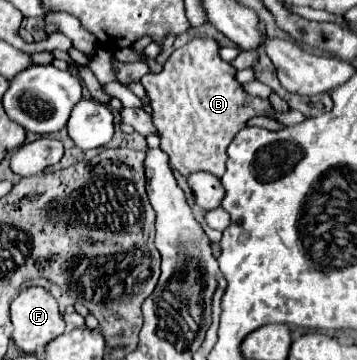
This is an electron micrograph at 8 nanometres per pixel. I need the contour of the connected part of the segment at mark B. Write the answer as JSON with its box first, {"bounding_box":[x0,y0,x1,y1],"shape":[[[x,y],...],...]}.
{"bounding_box":[141,38,271,178],"shape":[[[195,38],[187,42],[185,46],[177,48],[165,62],[163,72],[159,74],[145,74],[141,78],[141,84],[145,88],[147,98],[151,100],[153,108],[153,122],[161,134],[161,150],[169,156],[169,166],[177,170],[181,176],[189,176],[193,172],[209,172],[217,178],[221,178],[227,162],[227,146],[233,140],[233,136],[245,128],[247,120],[253,116],[269,116],[271,102],[267,98],[249,98],[249,94],[241,88],[241,84],[235,80],[235,68],[229,62],[223,62],[219,58],[219,44],[211,38]]]}

